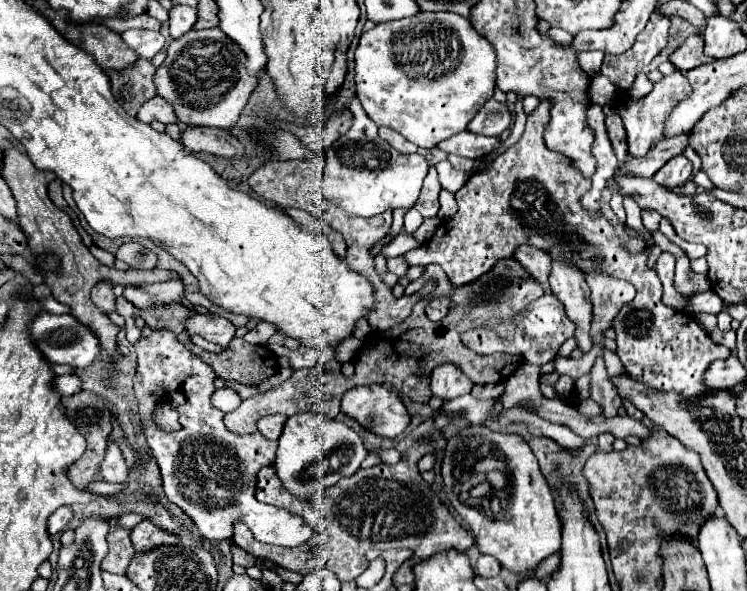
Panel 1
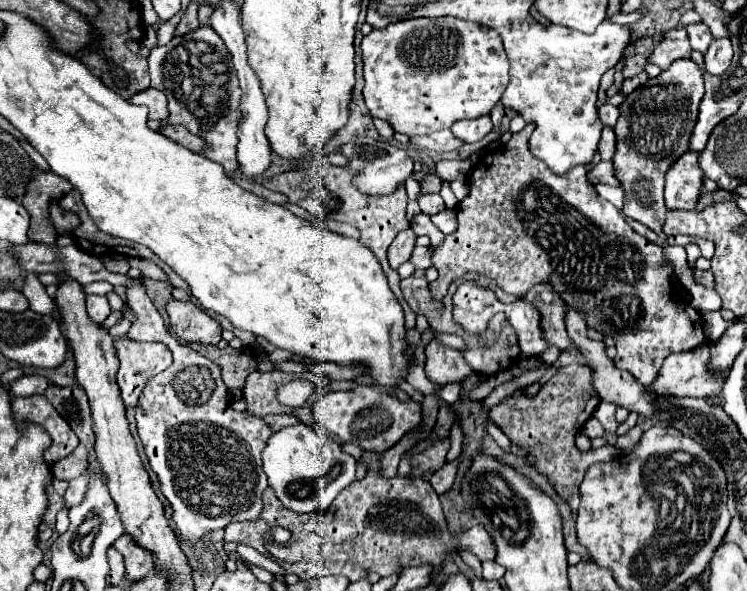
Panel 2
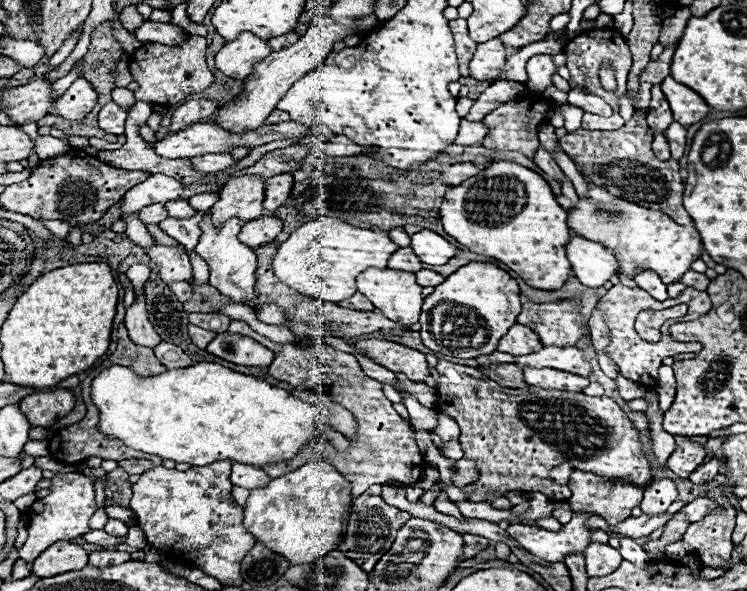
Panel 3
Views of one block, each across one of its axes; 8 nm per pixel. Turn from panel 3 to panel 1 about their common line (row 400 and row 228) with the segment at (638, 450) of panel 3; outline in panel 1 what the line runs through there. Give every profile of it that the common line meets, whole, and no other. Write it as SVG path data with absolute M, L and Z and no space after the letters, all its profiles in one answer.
M540 104L528 116L522 138L480 172L472 172L466 184L456 192L458 212L450 222L442 222L426 246L410 250L404 258L412 266L438 264L450 284L460 288L488 274L498 260L514 258L518 246L530 244L550 254L550 258L578 268L582 274L604 272L628 280L634 284L636 296L620 308L612 322L618 344L616 352L624 370L656 390L678 390L684 396L704 392L704 368L716 358L728 358L730 350L714 344L694 316L662 304L660 280L656 272L646 266L648 248L628 252L604 214L590 218L580 198L588 192L592 182L580 176L564 156L556 156L544 148L542 132L546 124L548 104Z

